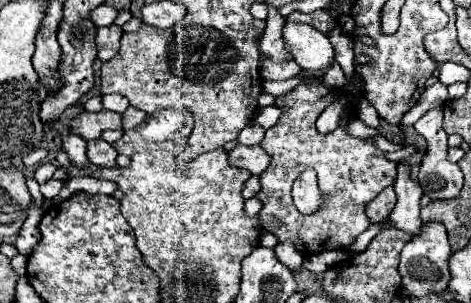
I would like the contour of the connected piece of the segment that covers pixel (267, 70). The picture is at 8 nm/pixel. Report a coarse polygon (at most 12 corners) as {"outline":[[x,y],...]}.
{"outline":[[261,53],[263,79],[283,81],[301,73],[299,65],[275,63]]}

